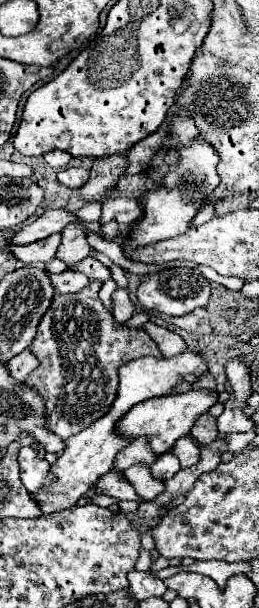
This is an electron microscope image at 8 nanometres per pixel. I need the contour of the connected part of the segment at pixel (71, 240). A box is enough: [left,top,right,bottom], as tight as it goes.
[55,225,89,267]

